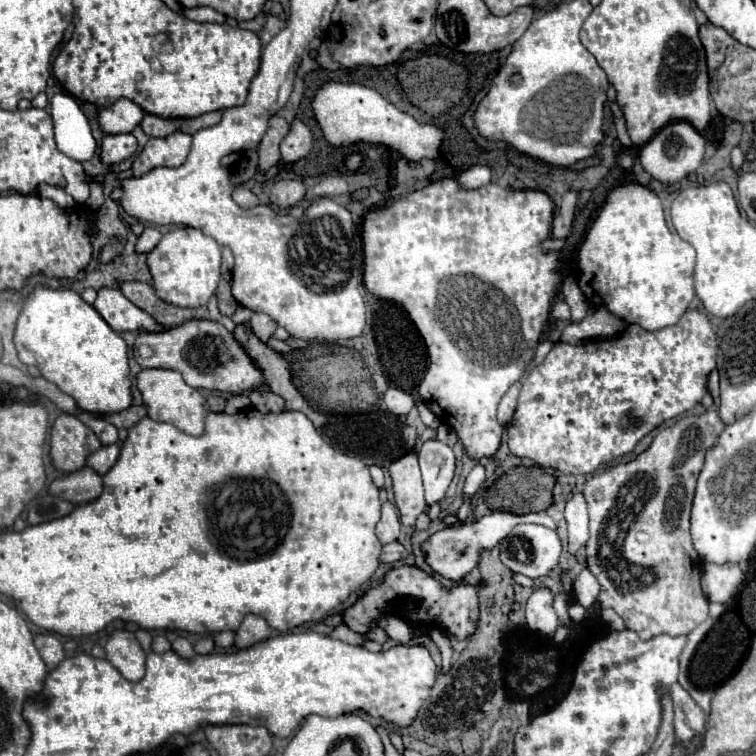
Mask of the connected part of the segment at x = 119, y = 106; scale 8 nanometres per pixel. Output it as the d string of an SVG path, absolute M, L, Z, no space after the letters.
M122 98L112 106L104 108L98 116L98 122L106 134L122 134L122 132L132 132L142 122L144 114L146 112L136 102Z

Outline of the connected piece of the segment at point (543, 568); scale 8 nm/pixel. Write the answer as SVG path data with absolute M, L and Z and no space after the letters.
M518 524L500 542L502 564L528 578L546 576L558 564L560 552L558 534L538 524Z

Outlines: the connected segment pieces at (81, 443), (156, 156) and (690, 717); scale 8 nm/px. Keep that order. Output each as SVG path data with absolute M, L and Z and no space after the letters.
M60 414L56 418L56 430L52 426L50 436L50 458L66 474L80 470L86 456L102 446L96 434L72 414Z
M180 130L164 136L164 138L150 138L144 150L132 162L132 174L144 176L148 170L156 166L176 168L182 166L188 158L192 144L192 136Z
M678 682L670 688L670 696L674 702L676 742L686 746L694 736L706 732L706 714L700 710L700 706L696 706L696 702Z

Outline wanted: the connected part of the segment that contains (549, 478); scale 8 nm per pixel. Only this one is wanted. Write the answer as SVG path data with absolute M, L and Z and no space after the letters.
M516 466L504 472L484 494L490 510L528 514L546 510L552 504L554 476L542 468Z

